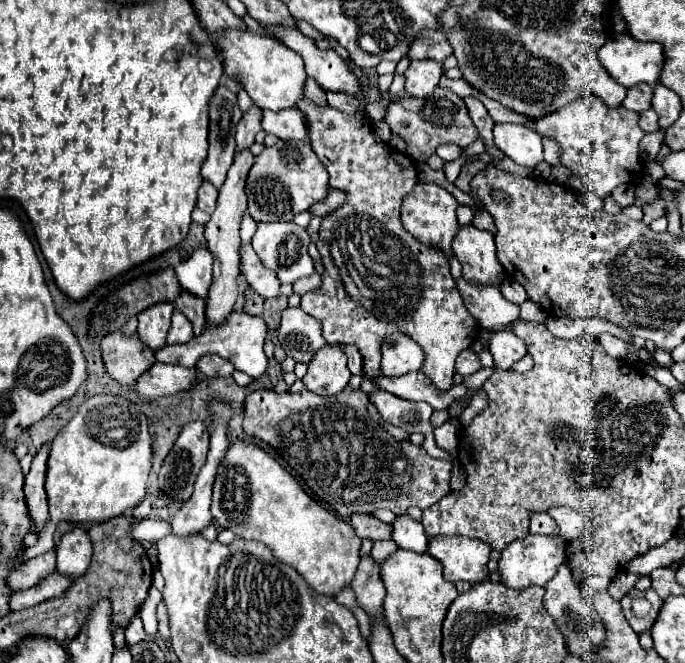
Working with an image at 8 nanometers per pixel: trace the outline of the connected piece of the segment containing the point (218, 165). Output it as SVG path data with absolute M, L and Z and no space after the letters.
M218 85L210 99L210 133L208 133L208 159L202 165L202 177L208 179L216 189L226 179L228 167L234 159L234 133L236 125L242 119L236 95L228 87Z

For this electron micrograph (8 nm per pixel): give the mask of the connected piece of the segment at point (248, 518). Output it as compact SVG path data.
M250 441L230 443L224 459L220 461L220 467L216 469L216 479L212 487L214 489L212 489L210 511L220 527L230 529L234 535L242 539L256 539L266 543L276 555L276 559L292 565L306 579L306 583L322 595L334 597L340 593L344 585L352 583L352 577L360 563L360 555L358 555L360 539L352 531L352 525L348 521L336 519L310 495L306 495L304 489L296 483L296 479L262 447Z

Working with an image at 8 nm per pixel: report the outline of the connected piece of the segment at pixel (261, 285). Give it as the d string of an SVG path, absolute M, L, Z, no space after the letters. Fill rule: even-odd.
M250 245L240 247L240 269L248 281L248 285L262 297L272 299L280 293L280 281L276 279L276 273L266 269L254 249Z

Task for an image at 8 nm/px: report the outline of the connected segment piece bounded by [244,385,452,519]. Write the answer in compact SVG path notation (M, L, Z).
M350 385L344 387L342 393L334 395L334 397L320 397L308 389L302 389L300 393L276 393L276 391L252 391L250 395L246 395L246 409L244 409L244 431L246 435L250 437L256 437L256 439L262 439L264 443L272 445L276 451L280 451L280 455L284 457L286 463L290 463L290 467L304 479L304 483L324 501L324 503L330 503L330 507L342 517L342 519L348 519L350 515L354 513L372 513L376 509L390 509L394 511L396 515L404 515L408 507L416 505L420 509L426 509L430 505L434 505L436 501L440 501L444 495L448 495L452 489L450 489L450 469L452 469L452 463L450 461L442 461L442 459L434 459L426 453L424 457L424 447L418 447L418 445L412 445L410 441L398 441L394 439L384 427L380 427L366 411L366 401L368 401L368 395L362 393L360 389L352 389Z

